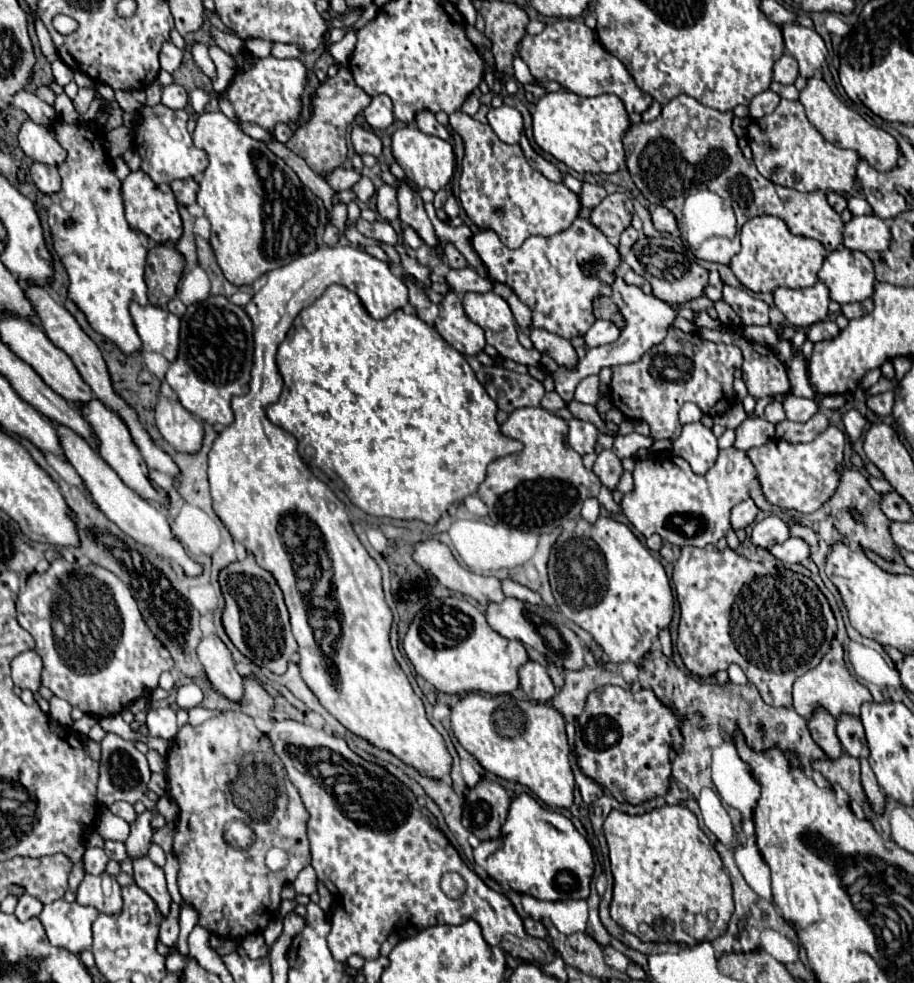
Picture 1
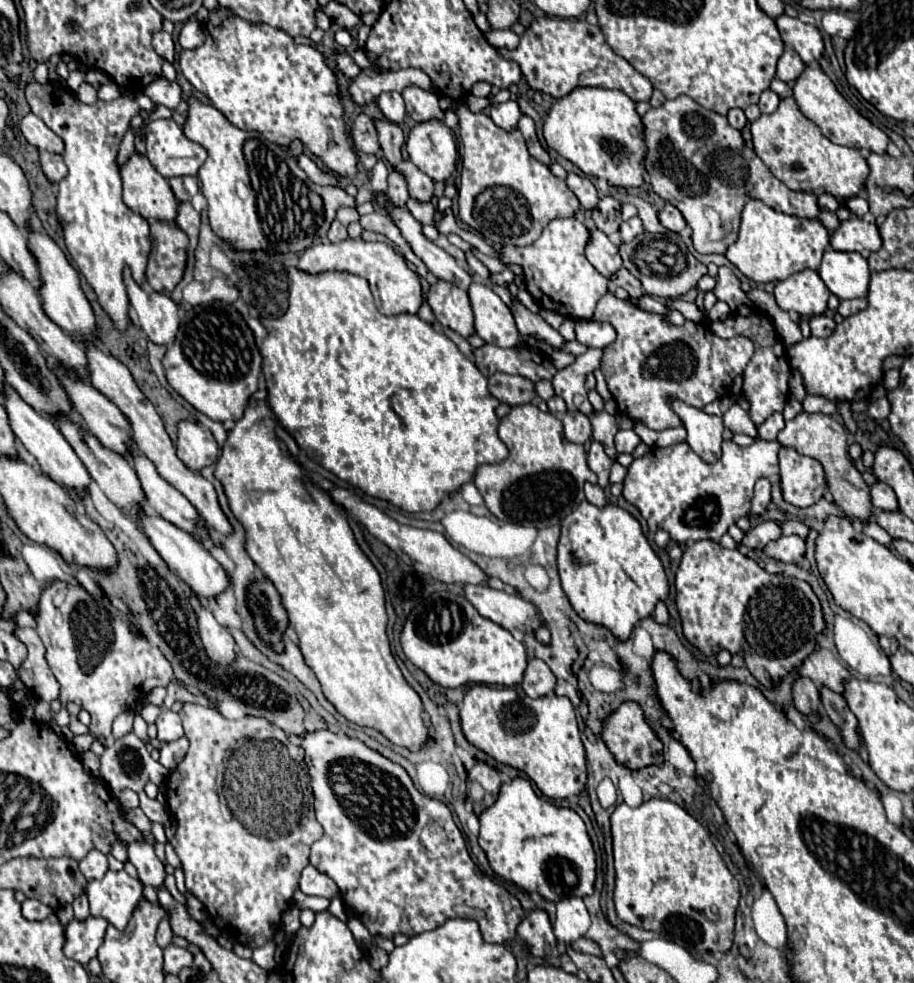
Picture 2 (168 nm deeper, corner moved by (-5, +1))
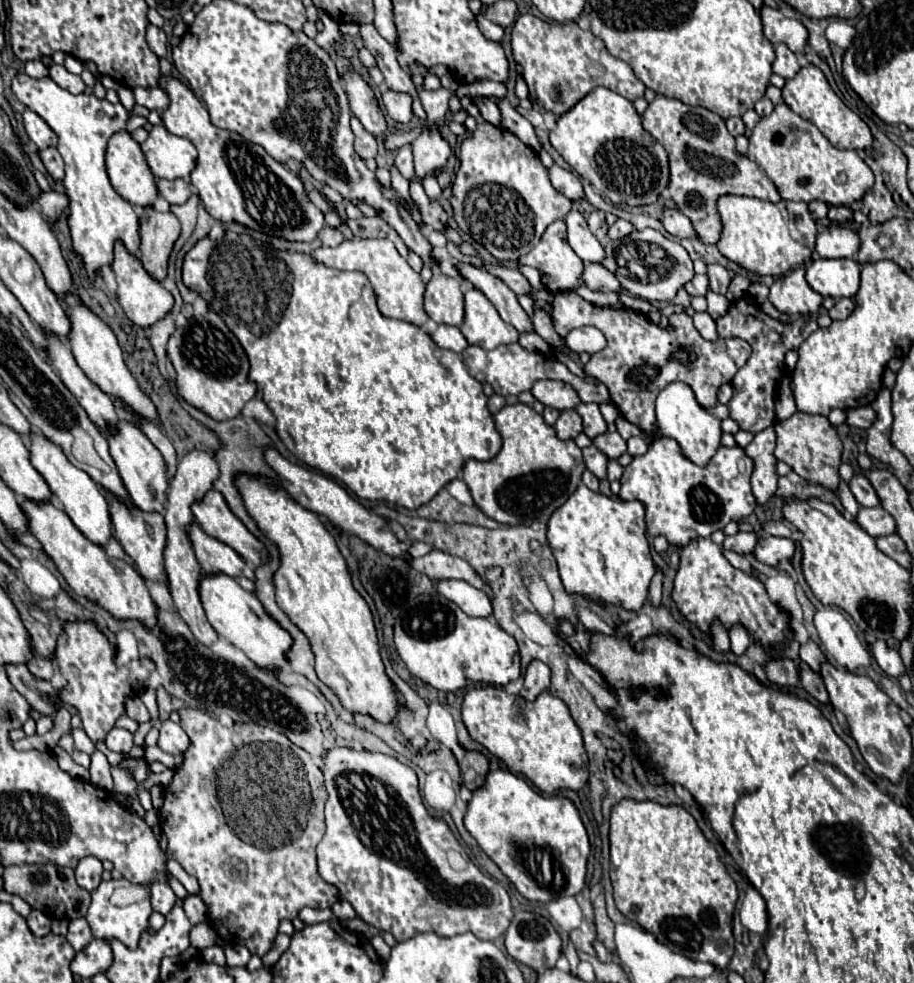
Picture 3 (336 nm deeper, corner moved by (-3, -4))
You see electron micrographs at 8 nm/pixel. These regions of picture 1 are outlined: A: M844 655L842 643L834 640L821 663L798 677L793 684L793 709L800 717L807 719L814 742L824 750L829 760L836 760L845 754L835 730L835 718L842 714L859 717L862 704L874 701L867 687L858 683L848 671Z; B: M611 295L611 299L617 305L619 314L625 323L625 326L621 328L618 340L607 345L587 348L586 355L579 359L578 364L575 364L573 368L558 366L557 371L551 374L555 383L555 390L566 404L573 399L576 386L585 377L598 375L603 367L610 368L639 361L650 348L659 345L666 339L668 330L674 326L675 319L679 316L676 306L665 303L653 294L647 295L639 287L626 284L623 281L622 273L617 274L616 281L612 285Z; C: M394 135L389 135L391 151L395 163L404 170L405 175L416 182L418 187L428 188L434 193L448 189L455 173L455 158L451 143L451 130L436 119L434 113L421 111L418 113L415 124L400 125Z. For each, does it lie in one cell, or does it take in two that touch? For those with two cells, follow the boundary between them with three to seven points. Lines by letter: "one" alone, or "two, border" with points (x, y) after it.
A: two, border (834, 718), (827, 711), (821, 709), (815, 711), (807, 720)
B: one
C: two, border (414, 126), (423, 132), (439, 136), (450, 142)

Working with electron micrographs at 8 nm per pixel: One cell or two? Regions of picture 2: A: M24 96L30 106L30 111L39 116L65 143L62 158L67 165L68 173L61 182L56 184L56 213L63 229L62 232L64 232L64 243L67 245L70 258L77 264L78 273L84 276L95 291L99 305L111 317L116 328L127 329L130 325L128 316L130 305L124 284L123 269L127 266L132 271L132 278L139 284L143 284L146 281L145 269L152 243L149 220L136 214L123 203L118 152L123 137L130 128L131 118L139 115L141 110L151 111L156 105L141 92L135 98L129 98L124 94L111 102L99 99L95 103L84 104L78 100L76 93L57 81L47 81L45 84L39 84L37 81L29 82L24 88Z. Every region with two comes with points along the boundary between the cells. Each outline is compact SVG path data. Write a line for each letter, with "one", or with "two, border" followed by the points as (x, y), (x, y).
A: one

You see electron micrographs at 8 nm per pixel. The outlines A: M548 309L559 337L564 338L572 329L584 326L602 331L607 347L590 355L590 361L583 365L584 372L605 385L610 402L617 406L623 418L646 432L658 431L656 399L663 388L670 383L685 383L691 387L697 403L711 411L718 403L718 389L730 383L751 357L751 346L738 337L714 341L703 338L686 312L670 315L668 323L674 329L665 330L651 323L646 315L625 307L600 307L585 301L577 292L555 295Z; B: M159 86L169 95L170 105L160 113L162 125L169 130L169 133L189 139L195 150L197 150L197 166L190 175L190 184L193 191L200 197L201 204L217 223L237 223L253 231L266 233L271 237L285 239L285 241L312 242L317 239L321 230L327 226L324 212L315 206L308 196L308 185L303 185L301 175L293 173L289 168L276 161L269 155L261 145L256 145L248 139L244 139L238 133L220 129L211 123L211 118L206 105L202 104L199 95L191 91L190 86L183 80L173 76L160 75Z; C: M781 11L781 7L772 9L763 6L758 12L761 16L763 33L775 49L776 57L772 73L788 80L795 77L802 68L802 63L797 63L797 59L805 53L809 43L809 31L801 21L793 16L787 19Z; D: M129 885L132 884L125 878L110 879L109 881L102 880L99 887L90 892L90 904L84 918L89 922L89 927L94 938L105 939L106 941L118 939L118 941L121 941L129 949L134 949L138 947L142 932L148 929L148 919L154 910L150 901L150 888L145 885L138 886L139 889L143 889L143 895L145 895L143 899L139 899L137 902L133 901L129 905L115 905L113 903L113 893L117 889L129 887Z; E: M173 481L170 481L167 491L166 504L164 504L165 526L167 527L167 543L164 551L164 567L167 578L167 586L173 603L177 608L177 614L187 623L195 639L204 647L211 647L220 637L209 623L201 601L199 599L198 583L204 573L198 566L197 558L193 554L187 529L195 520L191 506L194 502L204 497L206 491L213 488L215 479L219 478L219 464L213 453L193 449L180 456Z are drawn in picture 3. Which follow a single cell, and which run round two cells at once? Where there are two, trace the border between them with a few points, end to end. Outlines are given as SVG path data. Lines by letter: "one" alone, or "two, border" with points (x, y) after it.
A: one
B: one
C: two, border (774, 46), (778, 42), (782, 42), (799, 55)
D: one
E: one

